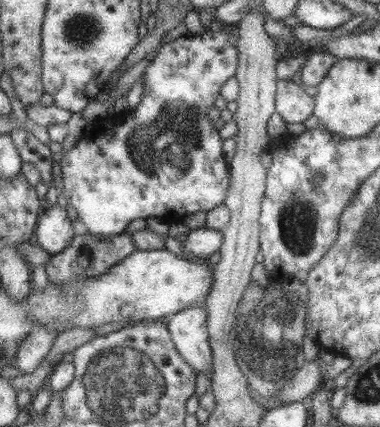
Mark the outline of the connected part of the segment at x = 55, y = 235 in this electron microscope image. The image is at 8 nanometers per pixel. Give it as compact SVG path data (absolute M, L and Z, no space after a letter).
M54 204L43 207L37 219L33 241L48 254L58 254L70 246L73 238L72 222L66 210Z

